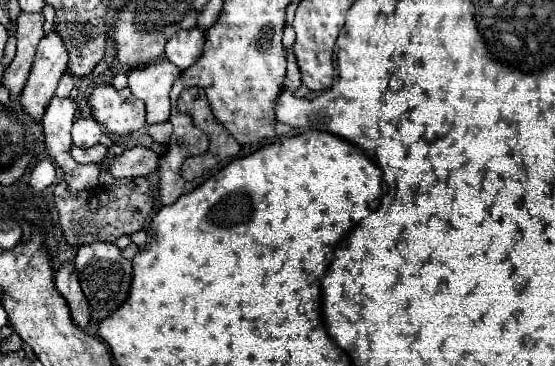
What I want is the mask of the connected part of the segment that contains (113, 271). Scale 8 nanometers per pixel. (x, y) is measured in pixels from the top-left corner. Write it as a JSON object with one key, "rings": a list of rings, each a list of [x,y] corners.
{"rings":[[[111,242],[83,244],[75,256],[75,268],[79,274],[83,294],[89,300],[93,312],[97,312],[99,316],[109,316],[125,302],[131,284],[131,262],[121,256],[121,250],[115,244]]]}

